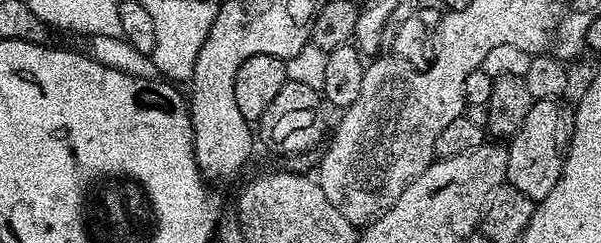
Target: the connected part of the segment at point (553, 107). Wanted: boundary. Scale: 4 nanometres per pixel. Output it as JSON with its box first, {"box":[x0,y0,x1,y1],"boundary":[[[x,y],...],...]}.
{"box":[506,99,568,203],"boundary":[[[558,99],[535,101],[532,111],[528,111],[528,119],[524,119],[524,127],[520,127],[520,131],[508,141],[506,181],[516,187],[516,191],[524,191],[524,195],[535,203],[544,200],[548,191],[556,187],[556,179],[560,179],[566,162],[564,150],[568,145],[568,121],[562,118],[562,104]]]}

